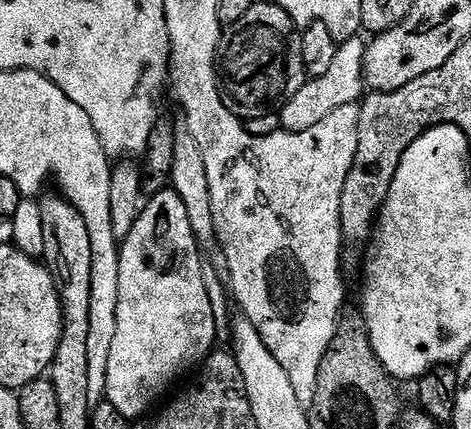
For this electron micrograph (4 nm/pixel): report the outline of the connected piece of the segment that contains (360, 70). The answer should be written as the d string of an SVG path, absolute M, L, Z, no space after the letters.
M356 36L350 41L340 42L337 46L335 60L331 62L331 68L324 75L306 80L304 87L295 91L292 99L280 106L279 125L284 132L307 131L307 127L315 127L315 123L327 119L327 115L331 115L331 111L335 111L344 105L358 104L362 100L367 89L364 78L367 45L364 40L362 42L361 40L360 36Z

